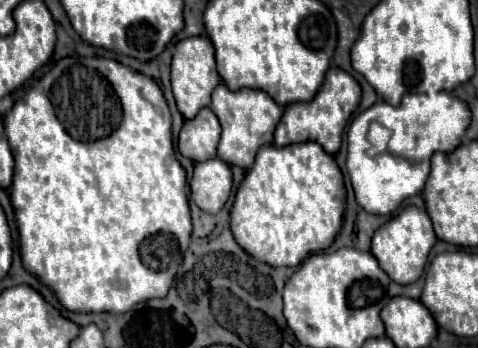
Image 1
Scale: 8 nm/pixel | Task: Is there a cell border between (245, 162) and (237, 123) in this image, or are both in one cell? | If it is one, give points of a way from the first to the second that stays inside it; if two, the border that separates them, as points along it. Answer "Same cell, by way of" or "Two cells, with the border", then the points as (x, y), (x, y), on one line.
Same cell, by way of (246, 143)

